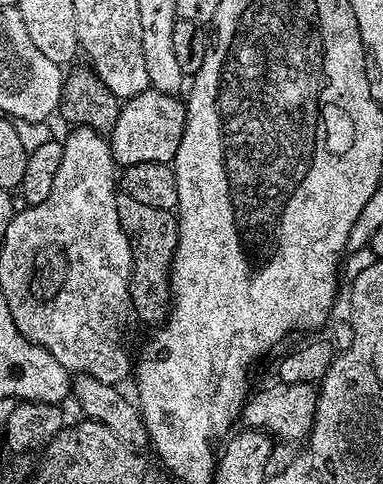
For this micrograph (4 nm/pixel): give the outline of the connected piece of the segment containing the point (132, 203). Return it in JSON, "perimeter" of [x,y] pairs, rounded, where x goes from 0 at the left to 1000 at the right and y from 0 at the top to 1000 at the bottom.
{"perimeter":[[[321,403],[305,405],[308,461],[319,461],[319,477],[339,502],[345,521],[345,628],[358,657],[376,663],[426,665],[439,651],[449,620],[449,537],[465,502],[465,455],[457,438],[413,428],[381,428],[381,419],[360,419],[360,411],[339,411]]]}

